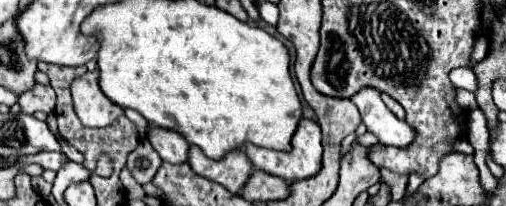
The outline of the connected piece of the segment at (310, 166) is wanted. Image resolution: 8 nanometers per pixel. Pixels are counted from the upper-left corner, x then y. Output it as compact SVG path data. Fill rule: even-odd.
M302 118L298 122L294 136L292 136L292 144L290 144L292 148L288 152L276 152L276 150L270 150L270 148L260 148L260 146L254 146L250 142L246 142L242 146L242 152L248 156L248 160L252 162L254 168L268 172L272 176L284 178L286 182L296 182L296 180L302 180L302 178L310 178L312 174L316 174L320 170L320 158L322 158L322 144L320 142L322 142L322 134L320 134L318 122Z

